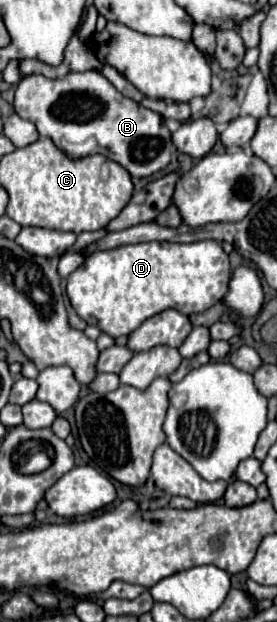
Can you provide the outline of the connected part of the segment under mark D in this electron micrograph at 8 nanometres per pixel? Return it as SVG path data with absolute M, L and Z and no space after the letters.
M148 241L148 243L134 243L122 245L116 249L94 251L84 265L80 265L68 277L66 293L74 307L74 311L88 323L98 325L104 333L112 337L128 335L136 331L148 317L164 311L164 309L178 309L184 315L202 313L224 299L228 291L228 277L230 277L230 261L218 241L196 241L196 243L168 243L168 241Z

